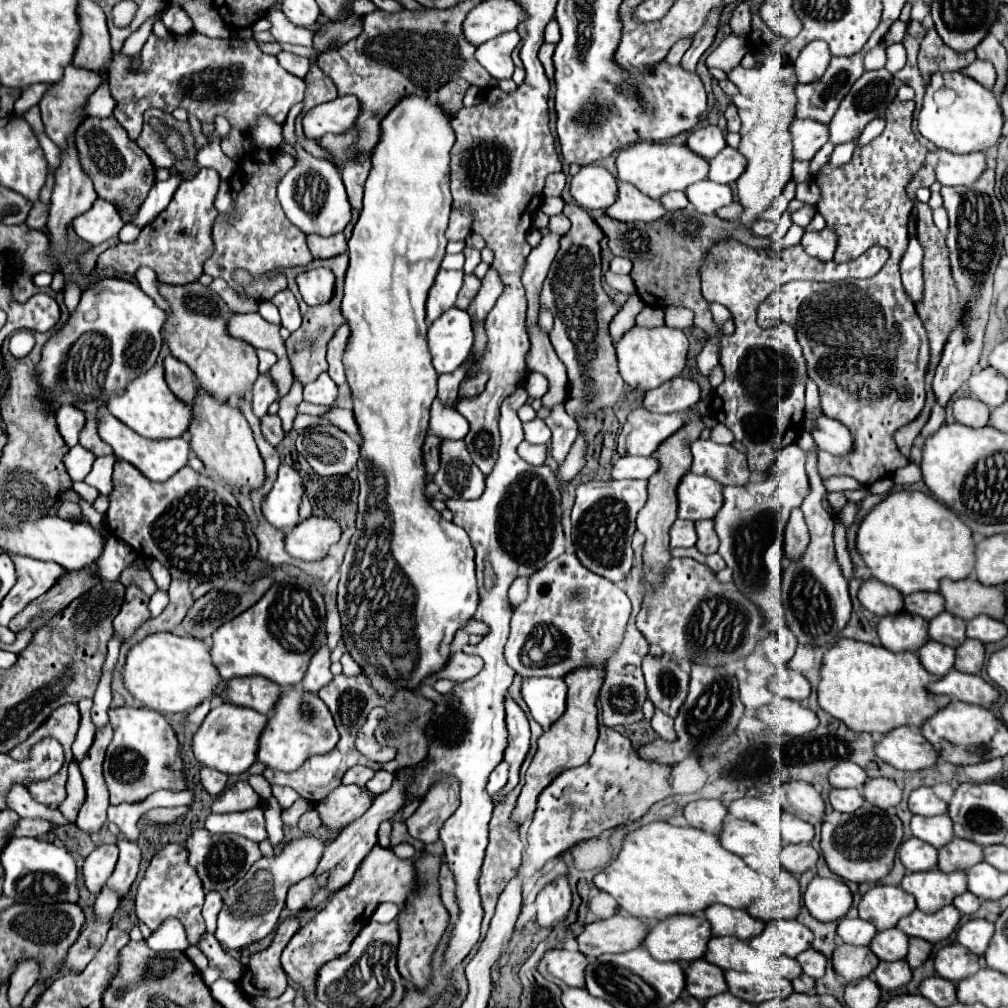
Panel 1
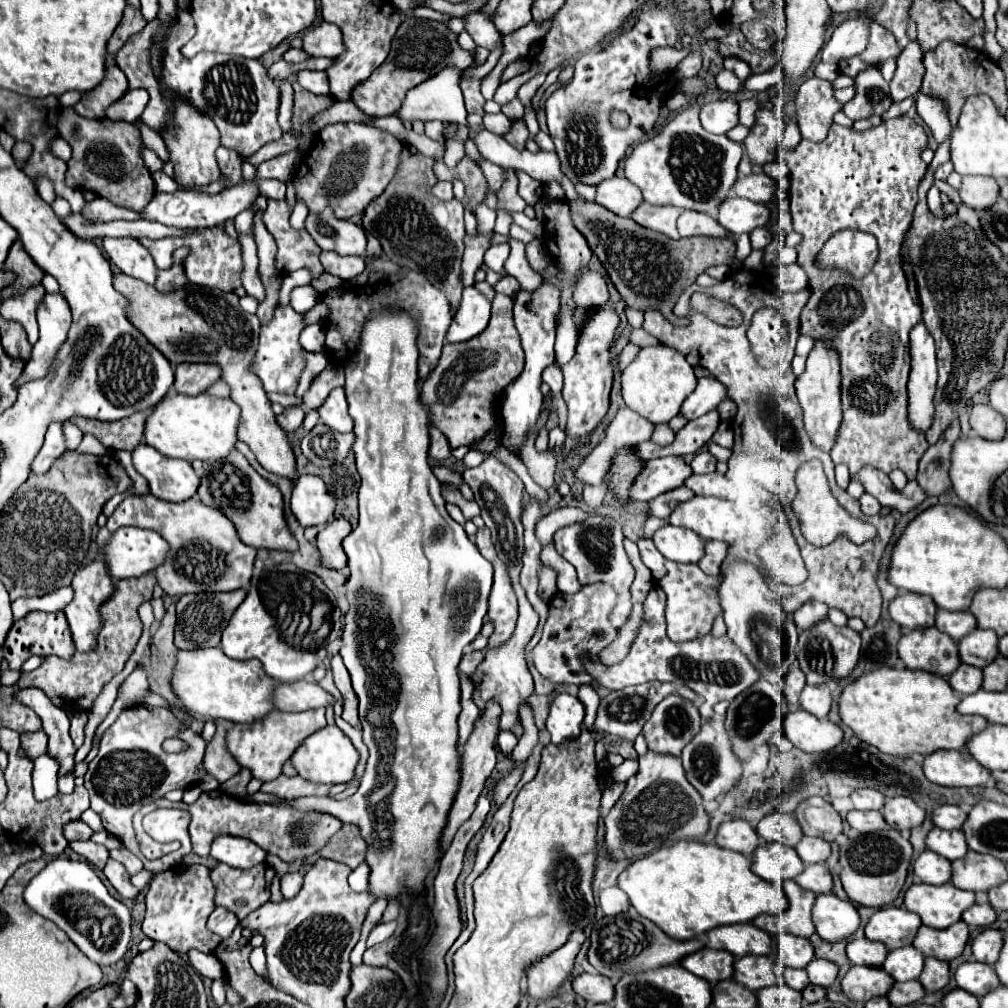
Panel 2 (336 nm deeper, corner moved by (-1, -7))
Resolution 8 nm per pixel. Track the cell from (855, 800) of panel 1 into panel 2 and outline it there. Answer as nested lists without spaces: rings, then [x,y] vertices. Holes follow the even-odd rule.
[[[851,811],[847,815],[847,821],[849,821],[849,825],[853,829],[857,829],[863,835],[875,833],[875,831],[881,831],[881,829],[887,827],[883,815],[881,813],[875,813],[875,811],[867,811],[867,813],[863,813],[863,811]]]

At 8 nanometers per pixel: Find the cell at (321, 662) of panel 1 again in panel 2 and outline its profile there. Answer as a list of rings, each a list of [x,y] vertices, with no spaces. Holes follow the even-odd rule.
[[[311,709],[305,713],[281,713],[273,711],[265,719],[255,723],[237,723],[227,731],[227,749],[237,763],[263,781],[273,781],[281,775],[283,763],[295,753],[295,749],[315,731],[325,727],[325,709]]]

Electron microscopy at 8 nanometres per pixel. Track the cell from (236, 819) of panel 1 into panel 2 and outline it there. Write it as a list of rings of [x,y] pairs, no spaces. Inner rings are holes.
[[[223,835],[223,837],[217,837],[213,841],[211,857],[217,859],[219,863],[229,865],[229,867],[251,869],[251,867],[263,863],[265,857],[267,857],[267,853],[259,845],[255,845],[253,841],[249,841],[249,839]]]

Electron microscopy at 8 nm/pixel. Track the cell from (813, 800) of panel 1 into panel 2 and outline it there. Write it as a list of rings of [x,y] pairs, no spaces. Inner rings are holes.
[[[809,797],[807,801],[803,801],[797,807],[795,817],[803,827],[805,835],[833,841],[837,835],[843,833],[843,821],[839,813],[833,809],[831,803],[819,797]]]

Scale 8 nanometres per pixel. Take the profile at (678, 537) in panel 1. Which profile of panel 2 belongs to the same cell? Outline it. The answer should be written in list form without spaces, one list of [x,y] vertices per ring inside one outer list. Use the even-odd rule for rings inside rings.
[[[671,523],[655,531],[653,543],[667,559],[677,563],[699,563],[705,555],[705,541],[697,533]]]

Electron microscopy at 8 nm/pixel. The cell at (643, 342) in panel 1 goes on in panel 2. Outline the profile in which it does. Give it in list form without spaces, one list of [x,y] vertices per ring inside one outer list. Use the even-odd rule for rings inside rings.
[[[667,345],[641,349],[637,359],[623,371],[621,379],[625,405],[655,425],[669,423],[681,411],[683,401],[697,385],[693,367],[681,353],[675,353],[675,349]]]

